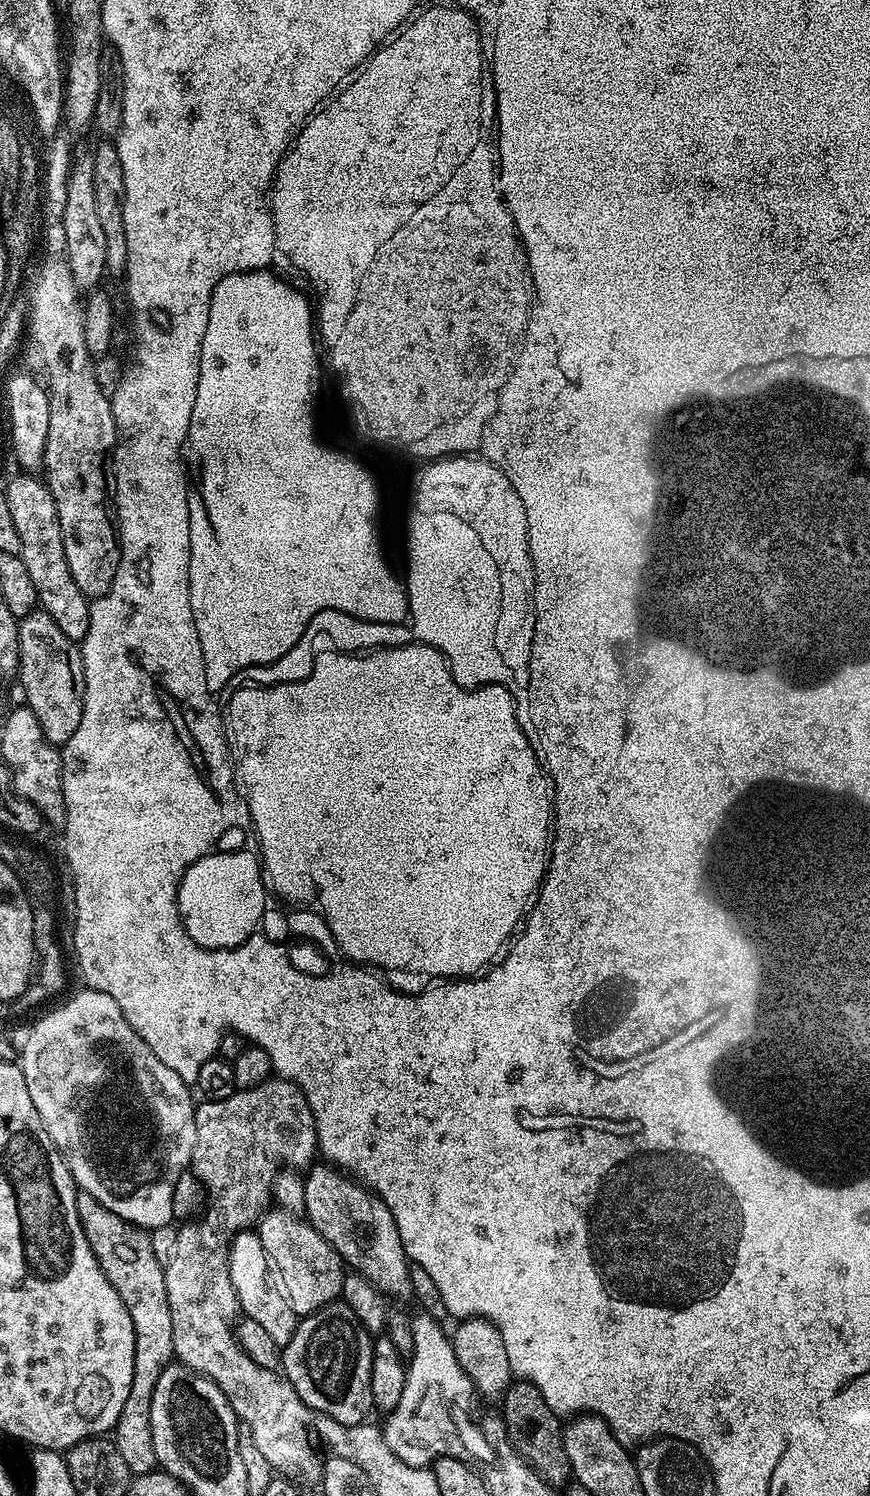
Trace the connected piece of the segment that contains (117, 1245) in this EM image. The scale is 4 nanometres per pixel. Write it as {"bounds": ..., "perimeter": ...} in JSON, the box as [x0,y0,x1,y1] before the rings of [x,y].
{"bounds":[76,1191,174,1476],"perimeter":[[[77,1191],[76,1209],[78,1222],[82,1222],[82,1234],[86,1234],[86,1242],[90,1242],[90,1250],[102,1274],[106,1274],[110,1286],[118,1290],[118,1298],[122,1298],[122,1306],[126,1306],[126,1314],[130,1314],[134,1326],[134,1378],[122,1414],[118,1414],[114,1441],[131,1475],[141,1476],[158,1468],[150,1426],[150,1402],[154,1402],[154,1386],[158,1386],[162,1370],[174,1360],[174,1326],[170,1322],[170,1302],[166,1298],[164,1265],[154,1258],[149,1233],[118,1218],[114,1210],[106,1210],[94,1194]]]}

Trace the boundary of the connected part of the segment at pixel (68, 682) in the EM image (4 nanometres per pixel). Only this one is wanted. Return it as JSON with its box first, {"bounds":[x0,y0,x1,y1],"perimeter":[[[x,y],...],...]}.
{"bounds":[18,610,84,746],"perimeter":[[[42,610],[23,617],[18,624],[18,650],[20,651],[20,684],[24,687],[23,703],[34,710],[42,734],[51,744],[63,746],[70,742],[74,730],[80,728],[84,713],[84,653],[77,641],[66,638],[58,630],[54,618]]]}

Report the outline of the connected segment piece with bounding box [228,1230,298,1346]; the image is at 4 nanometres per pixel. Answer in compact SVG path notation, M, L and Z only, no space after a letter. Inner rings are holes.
M245 1230L233 1235L228 1246L228 1273L236 1291L239 1311L258 1322L270 1334L274 1343L279 1346L288 1344L290 1338L294 1338L298 1317L274 1275L272 1263L260 1241L259 1231Z

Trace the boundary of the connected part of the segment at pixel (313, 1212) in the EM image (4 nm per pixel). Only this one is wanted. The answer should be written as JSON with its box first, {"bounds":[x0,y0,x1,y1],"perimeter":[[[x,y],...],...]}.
{"bounds":[304,1162,414,1300],"perimeter":[[[328,1162],[313,1163],[311,1167],[307,1169],[306,1175],[304,1176],[304,1185],[306,1186],[306,1206],[304,1207],[304,1212],[306,1213],[308,1223],[315,1226],[318,1230],[318,1234],[322,1234],[322,1238],[326,1238],[326,1242],[330,1242],[330,1246],[340,1255],[340,1259],[344,1261],[345,1265],[347,1265],[353,1273],[365,1276],[378,1291],[384,1293],[385,1297],[393,1298],[392,1296],[397,1296],[400,1300],[406,1299],[407,1296],[411,1297],[414,1289],[412,1286],[412,1269],[410,1267],[410,1261],[406,1254],[406,1250],[402,1246],[402,1238],[398,1234],[398,1226],[394,1222],[394,1214],[390,1214],[390,1210],[386,1206],[386,1202],[383,1198],[377,1196],[375,1192],[365,1187],[359,1179],[345,1174],[341,1169]]]}

